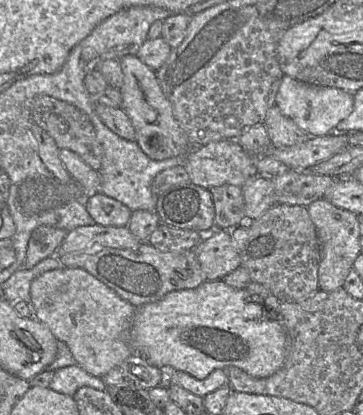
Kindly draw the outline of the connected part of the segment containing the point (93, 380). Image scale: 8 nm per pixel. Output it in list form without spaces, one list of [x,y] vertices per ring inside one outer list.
[[[72,365],[54,371],[49,389],[73,396],[79,388],[85,386],[99,391],[106,391],[107,388],[100,377],[89,374],[79,365]]]

